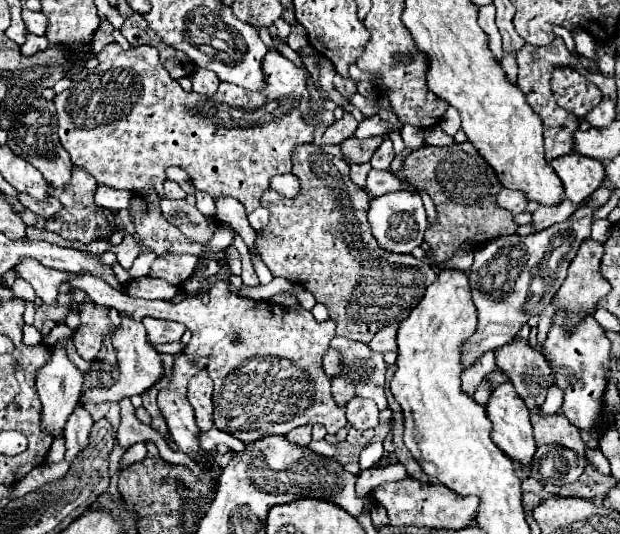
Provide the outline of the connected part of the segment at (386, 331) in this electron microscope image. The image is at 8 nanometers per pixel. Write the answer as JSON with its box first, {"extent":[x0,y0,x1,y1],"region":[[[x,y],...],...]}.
{"extent":[368,325,398,351],"region":[[[386,325],[382,331],[378,331],[378,335],[374,335],[374,339],[368,343],[368,347],[372,351],[396,351],[396,329],[398,325]]]}

